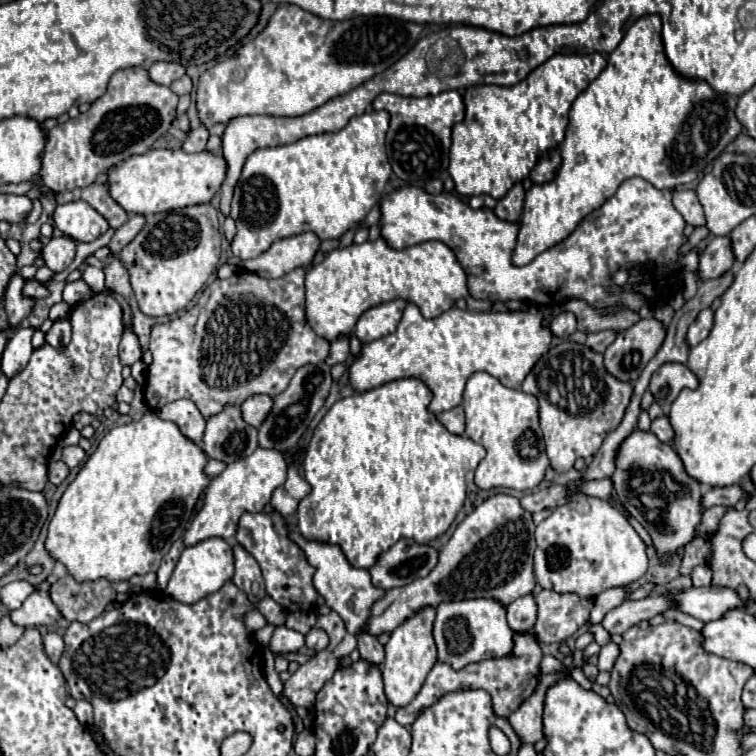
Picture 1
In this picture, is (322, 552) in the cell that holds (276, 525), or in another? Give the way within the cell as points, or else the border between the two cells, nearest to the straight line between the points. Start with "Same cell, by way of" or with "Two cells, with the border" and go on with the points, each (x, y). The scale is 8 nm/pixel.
Two cells, with the border (291, 522), (289, 524), (290, 539), (300, 546), (300, 549), (306, 554), (308, 563), (315, 567), (316, 574), (313, 578), (313, 584), (319, 595)

